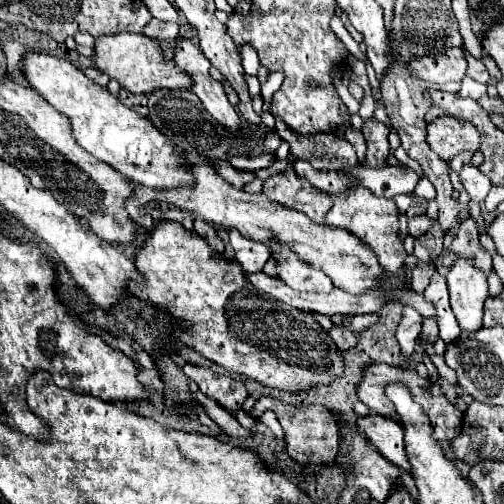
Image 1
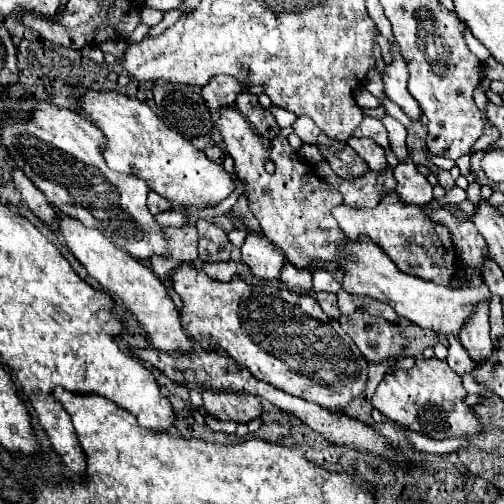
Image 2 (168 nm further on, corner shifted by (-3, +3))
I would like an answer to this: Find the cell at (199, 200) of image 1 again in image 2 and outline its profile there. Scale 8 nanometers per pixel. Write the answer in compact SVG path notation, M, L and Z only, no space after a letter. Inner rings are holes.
M360 239L360 241L346 241L342 249L342 259L338 265L328 265L328 271L336 271L344 267L344 289L354 295L370 295L382 303L388 303L400 317L410 319L412 323L432 329L436 333L444 335L456 335L464 327L464 323L472 317L472 311L480 301L490 301L492 293L482 283L478 287L462 287L462 289L450 289L408 273L402 273L392 259L372 241Z

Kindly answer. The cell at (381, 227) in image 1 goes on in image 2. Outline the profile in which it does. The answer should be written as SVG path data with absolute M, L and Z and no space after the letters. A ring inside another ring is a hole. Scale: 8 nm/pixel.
M394 191L386 195L374 209L352 209L340 205L332 211L332 217L338 221L340 229L350 241L368 237L380 249L384 249L384 253L396 263L400 271L408 275L416 275L420 279L434 281L440 285L450 285L452 277L460 271L456 263L456 249L452 247L452 235L448 235L448 227L430 221L420 209L420 205L408 205L400 201Z

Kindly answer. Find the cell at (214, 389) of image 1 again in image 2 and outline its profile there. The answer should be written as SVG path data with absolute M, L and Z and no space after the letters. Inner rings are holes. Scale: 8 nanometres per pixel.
M202 391L204 409L220 419L234 423L250 423L262 415L262 403L256 397L248 395L230 395L230 393L214 393Z

